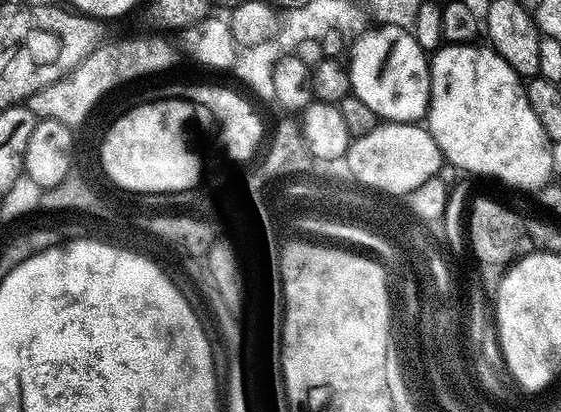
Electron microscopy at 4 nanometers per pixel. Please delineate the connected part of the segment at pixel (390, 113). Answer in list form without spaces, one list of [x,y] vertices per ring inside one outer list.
[[[383,24],[370,27],[352,41],[353,53],[347,59],[352,95],[362,99],[382,121],[412,124],[426,119],[429,110],[429,66],[427,52],[421,48],[409,28]]]

